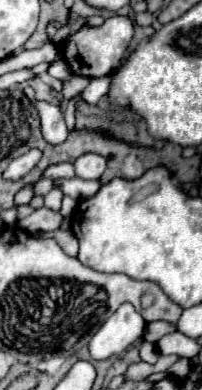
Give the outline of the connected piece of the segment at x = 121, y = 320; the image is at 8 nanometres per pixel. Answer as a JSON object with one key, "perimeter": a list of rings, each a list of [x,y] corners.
{"perimeter":[[[122,303],[90,339],[90,355],[94,359],[120,355],[138,339],[142,339],[144,331],[146,321],[142,319],[142,315],[130,303]]]}

